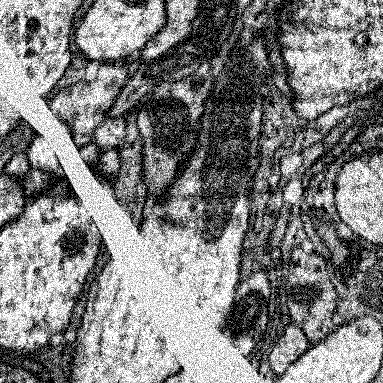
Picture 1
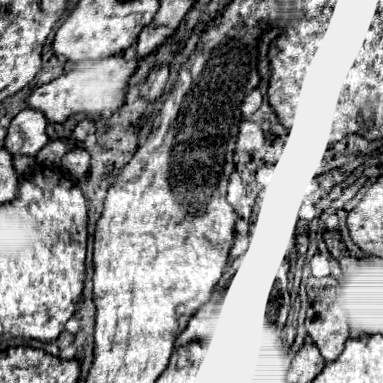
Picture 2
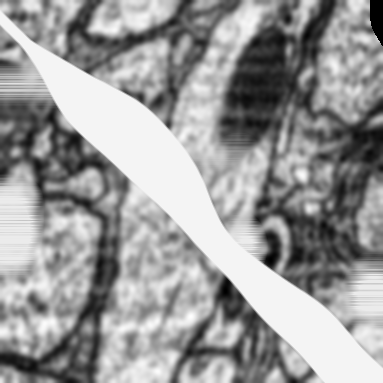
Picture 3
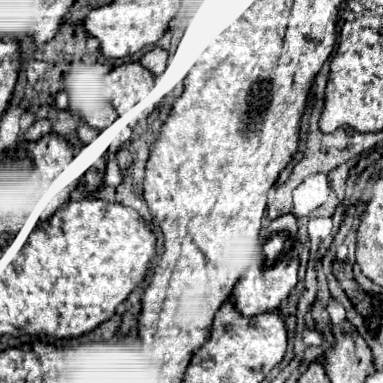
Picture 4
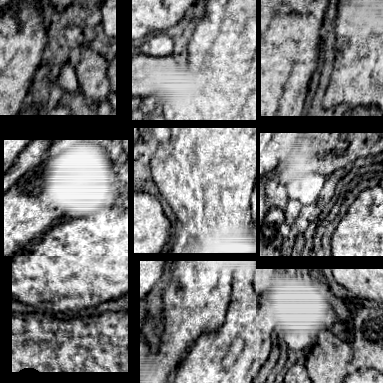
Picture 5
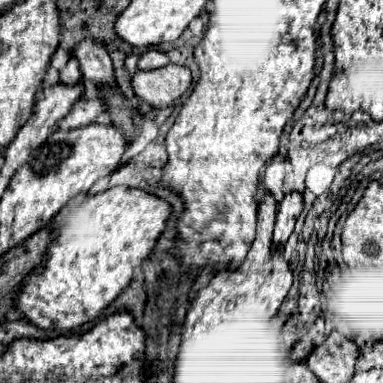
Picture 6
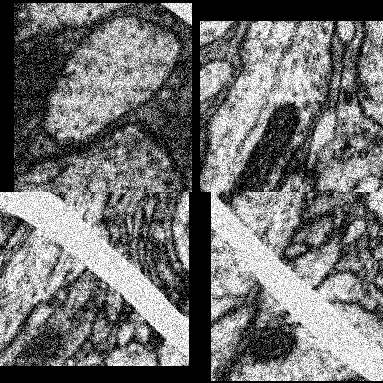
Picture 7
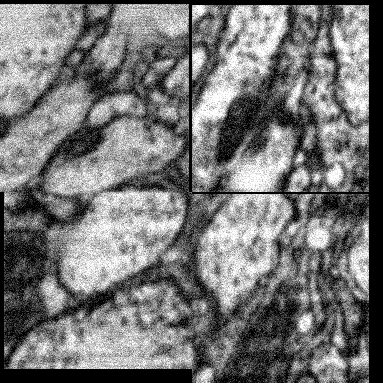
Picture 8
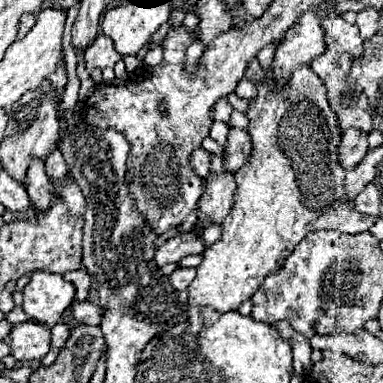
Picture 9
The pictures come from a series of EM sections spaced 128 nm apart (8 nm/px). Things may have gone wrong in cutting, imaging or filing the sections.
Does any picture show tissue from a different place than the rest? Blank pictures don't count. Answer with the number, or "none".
9

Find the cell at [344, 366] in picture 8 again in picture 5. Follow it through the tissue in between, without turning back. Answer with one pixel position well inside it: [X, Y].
[327, 363]

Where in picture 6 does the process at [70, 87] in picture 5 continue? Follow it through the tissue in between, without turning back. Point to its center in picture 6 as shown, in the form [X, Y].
[71, 74]

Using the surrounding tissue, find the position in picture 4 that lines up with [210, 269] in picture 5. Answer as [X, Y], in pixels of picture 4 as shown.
[203, 270]

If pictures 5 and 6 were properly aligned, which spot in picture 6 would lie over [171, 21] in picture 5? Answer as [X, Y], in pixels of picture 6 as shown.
[165, 35]

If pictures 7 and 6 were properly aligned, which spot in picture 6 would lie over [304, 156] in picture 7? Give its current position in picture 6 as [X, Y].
[278, 141]

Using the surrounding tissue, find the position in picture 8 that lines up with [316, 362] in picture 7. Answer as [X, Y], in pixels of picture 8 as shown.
[104, 165]

